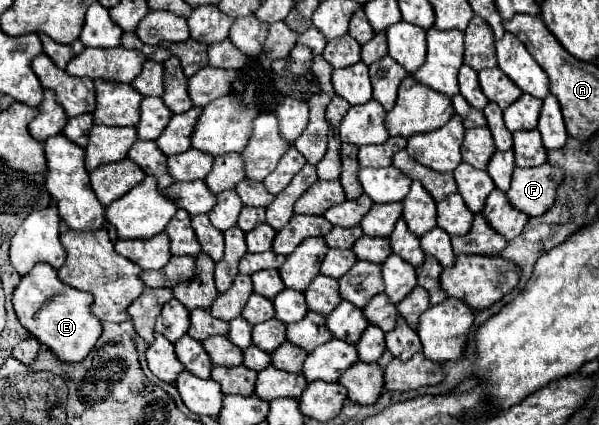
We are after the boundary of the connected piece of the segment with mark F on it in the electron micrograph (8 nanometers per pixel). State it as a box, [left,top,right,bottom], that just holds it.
[508,163,564,217]

